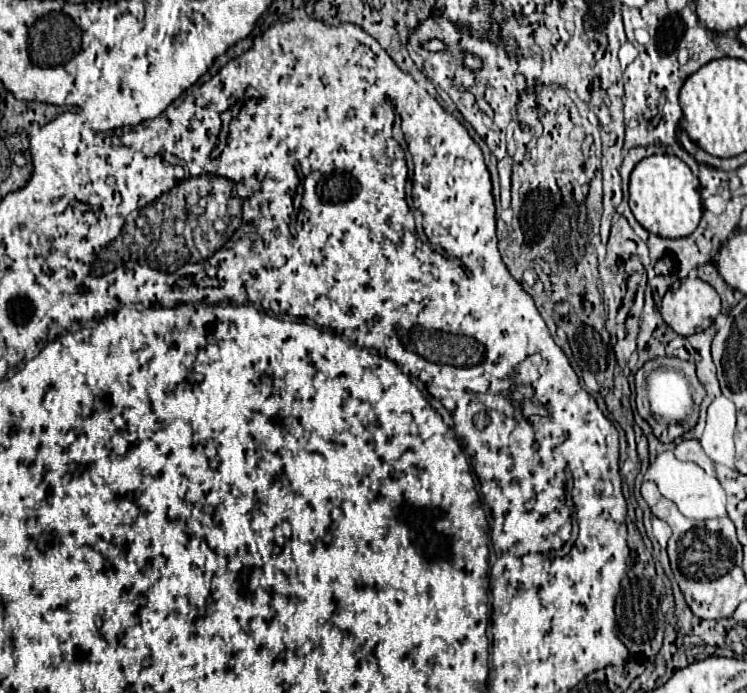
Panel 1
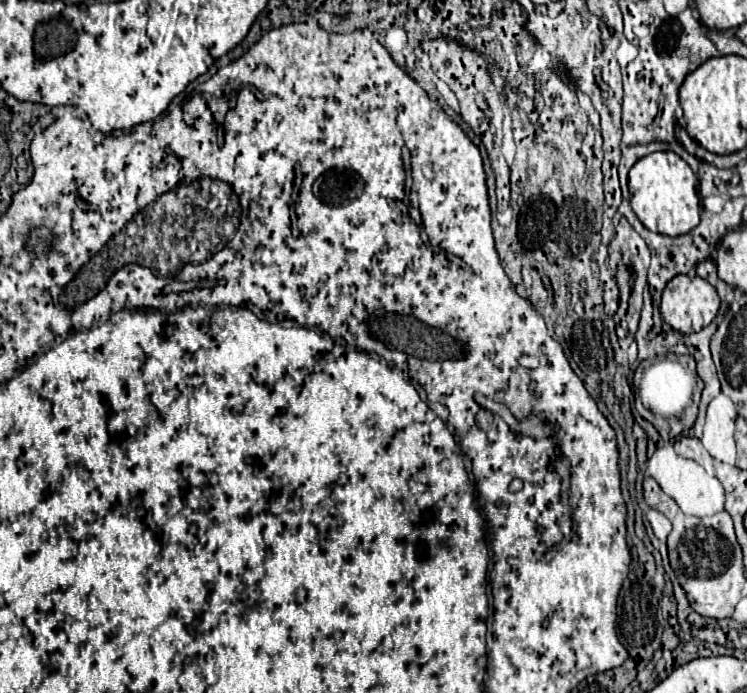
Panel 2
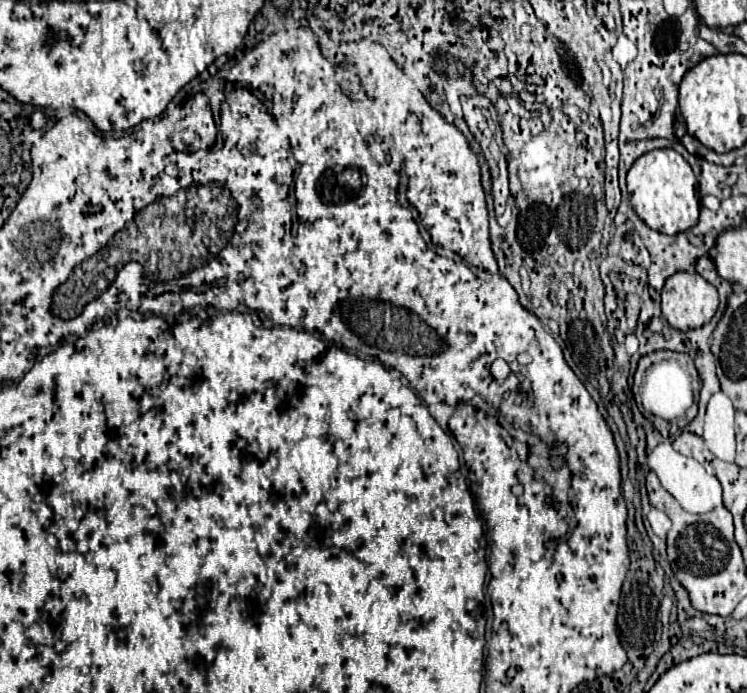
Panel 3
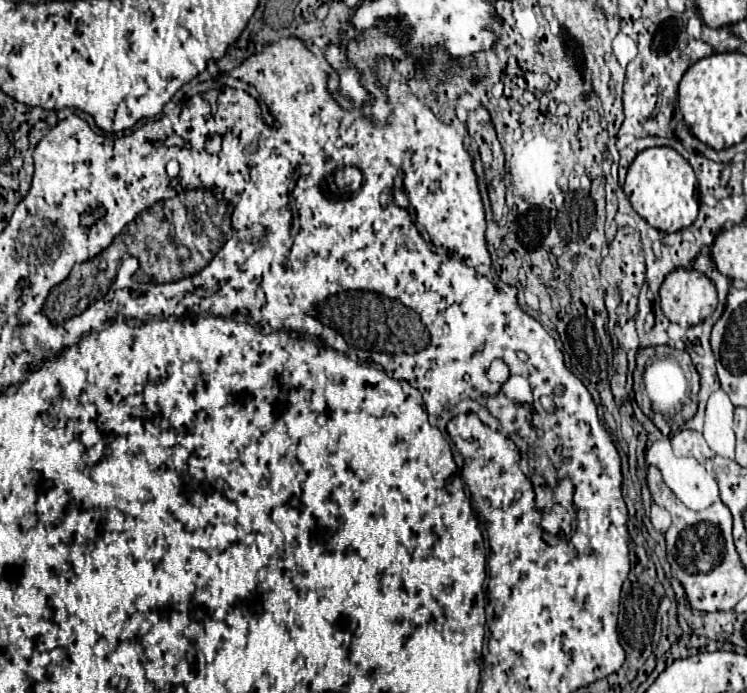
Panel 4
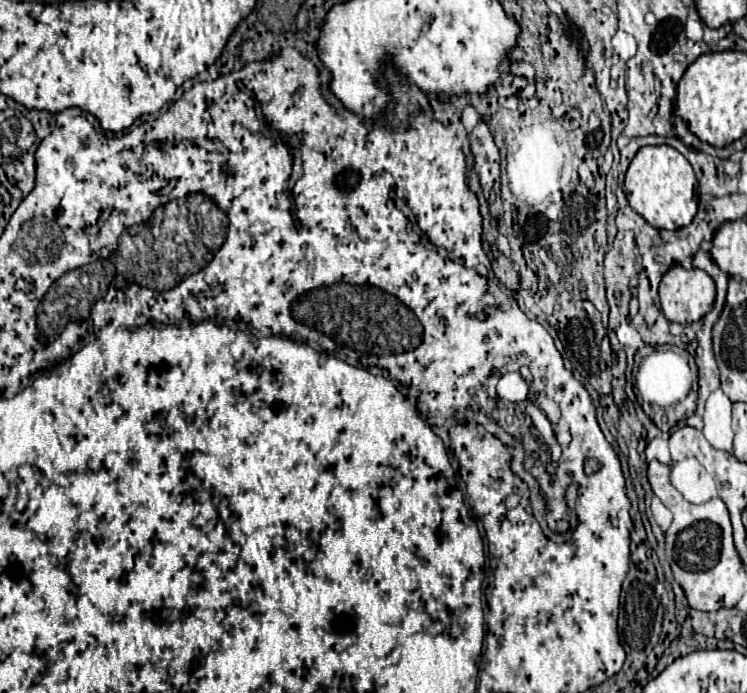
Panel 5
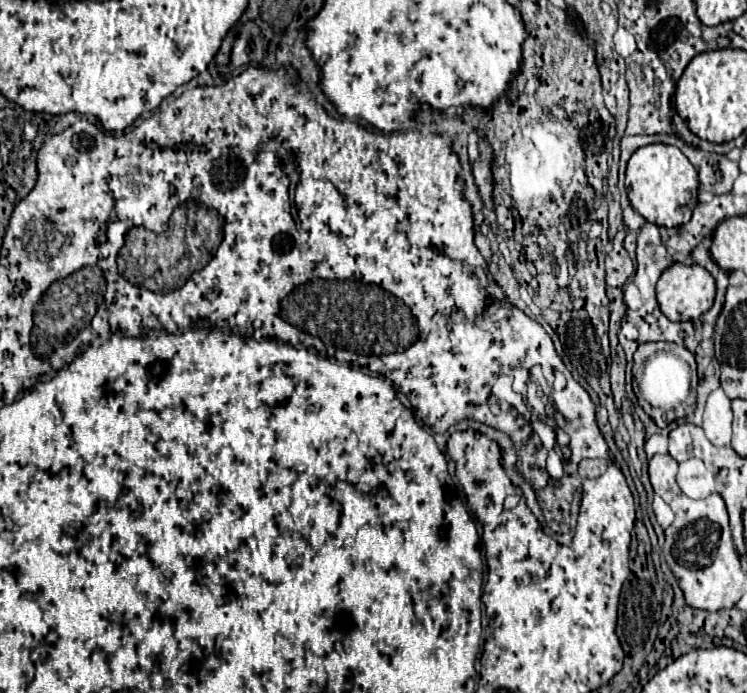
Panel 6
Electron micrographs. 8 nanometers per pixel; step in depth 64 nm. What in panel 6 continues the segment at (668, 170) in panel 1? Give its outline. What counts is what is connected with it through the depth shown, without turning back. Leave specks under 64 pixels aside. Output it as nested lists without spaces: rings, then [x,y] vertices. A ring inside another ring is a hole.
[[[648,144],[638,148],[630,160],[628,160],[628,168],[626,168],[626,192],[628,192],[628,200],[632,204],[632,208],[644,216],[648,222],[658,224],[658,226],[682,226],[690,220],[692,216],[692,208],[698,202],[698,176],[696,176],[696,168],[692,168],[690,160],[676,148],[670,144]]]

